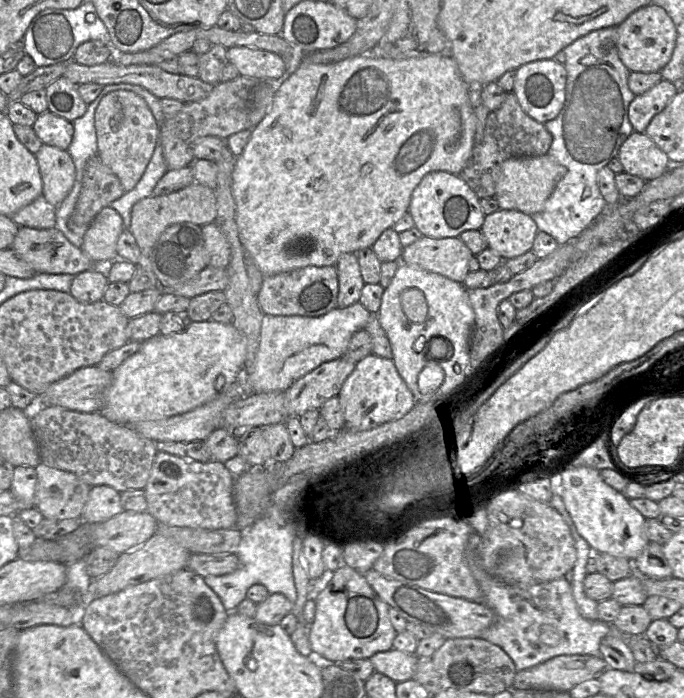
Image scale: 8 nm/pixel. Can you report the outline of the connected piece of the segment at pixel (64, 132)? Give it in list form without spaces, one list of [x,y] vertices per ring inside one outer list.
[[[48,110],[38,114],[32,128],[43,144],[54,146],[61,150],[68,149],[74,133],[71,121]]]

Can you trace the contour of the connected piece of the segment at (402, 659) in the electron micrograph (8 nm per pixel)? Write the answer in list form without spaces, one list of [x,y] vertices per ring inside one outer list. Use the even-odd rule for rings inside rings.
[[[394,648],[375,653],[370,661],[376,672],[382,673],[394,682],[402,682],[412,679],[418,657]]]

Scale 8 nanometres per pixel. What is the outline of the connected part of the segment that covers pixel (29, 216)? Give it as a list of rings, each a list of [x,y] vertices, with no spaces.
[[[41,195],[16,212],[11,219],[19,227],[51,229],[56,225],[56,207],[48,203]]]

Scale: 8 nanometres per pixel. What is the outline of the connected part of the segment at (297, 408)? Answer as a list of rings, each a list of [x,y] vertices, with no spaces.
[[[340,357],[322,363],[295,381],[284,392],[289,417],[300,417],[308,410],[320,409],[327,400],[338,396],[355,367],[356,363]]]

